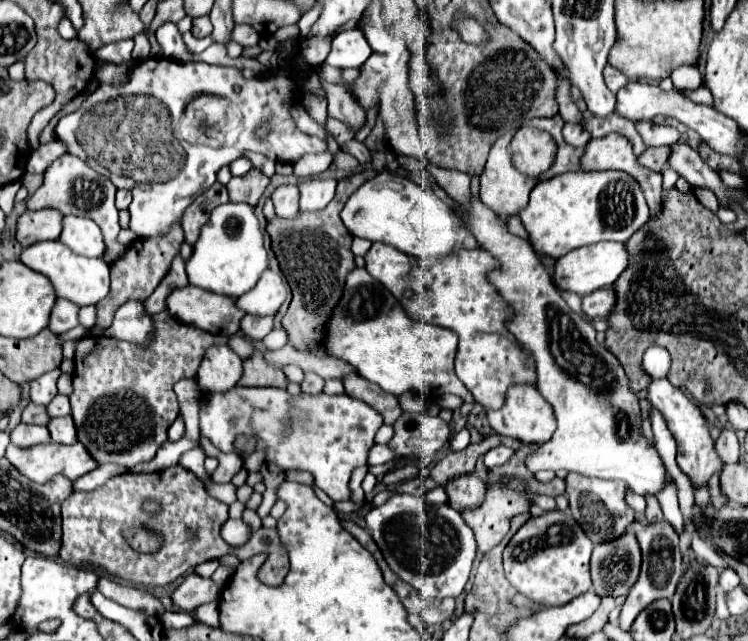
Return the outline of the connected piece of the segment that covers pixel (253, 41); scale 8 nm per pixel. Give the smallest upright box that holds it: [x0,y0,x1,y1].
[232,25,260,47]

